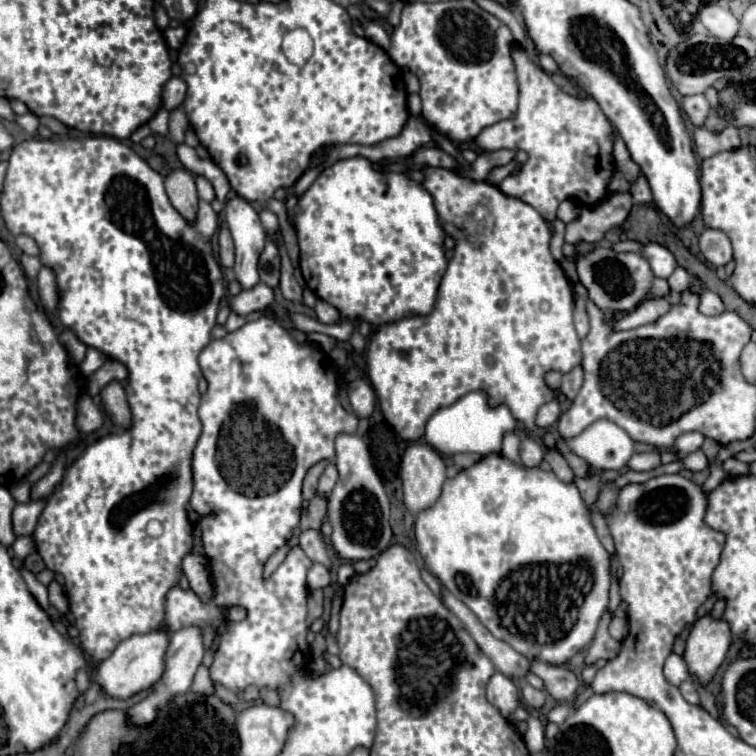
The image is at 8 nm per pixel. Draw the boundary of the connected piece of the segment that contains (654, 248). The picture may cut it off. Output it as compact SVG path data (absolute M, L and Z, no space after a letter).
M645 243L643 249L641 249L641 255L649 261L655 277L667 279L675 271L675 267L677 267L677 261L675 261L673 253L667 247L663 247L663 245Z

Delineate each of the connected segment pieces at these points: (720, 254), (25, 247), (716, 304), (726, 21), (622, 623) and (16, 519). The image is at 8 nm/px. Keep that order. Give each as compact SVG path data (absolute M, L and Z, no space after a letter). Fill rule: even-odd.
M705 229L701 233L701 237L699 237L699 249L701 249L703 257L715 267L727 265L733 259L733 255L731 255L731 241L719 229Z
M19 235L17 239L15 239L15 245L23 251L23 253L27 253L27 255L39 255L39 249L37 249L37 243L31 239L31 237L25 237L25 235Z
M701 290L699 309L705 315L718 315L725 311L721 298L711 290Z
M707 5L707 7L699 9L697 17L709 29L711 35L721 37L721 39L735 37L737 31L739 31L739 21L727 9L721 9L721 7L715 7L715 5Z
M613 617L613 619L611 619L611 623L609 623L609 633L611 633L613 639L621 641L627 631L629 631L627 619L623 619L623 617Z
M37 499L31 503L17 503L15 511L13 511L13 531L15 535L31 535L37 519L45 507L45 499Z

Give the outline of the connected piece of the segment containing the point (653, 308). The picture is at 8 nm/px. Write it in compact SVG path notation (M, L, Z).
M649 297L645 301L641 301L635 311L629 311L627 315L623 315L615 325L613 331L623 331L623 329L635 329L647 323L657 321L657 317L665 315L671 309L667 299L657 299L657 297Z

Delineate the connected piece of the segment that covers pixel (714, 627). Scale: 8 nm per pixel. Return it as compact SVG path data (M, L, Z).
M705 615L695 621L683 657L687 661L689 675L695 677L699 685L705 687L713 679L727 657L731 639L729 625L723 619L713 621Z

